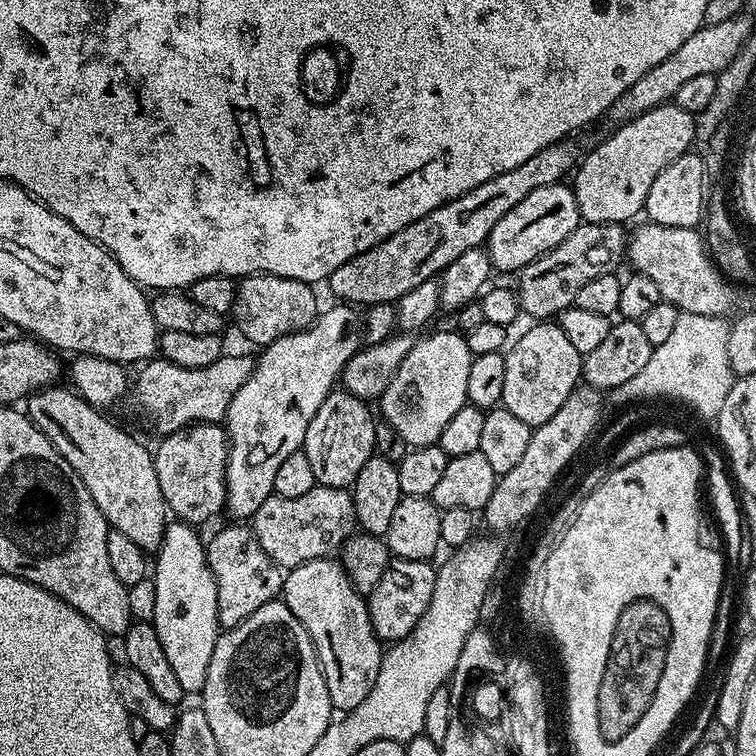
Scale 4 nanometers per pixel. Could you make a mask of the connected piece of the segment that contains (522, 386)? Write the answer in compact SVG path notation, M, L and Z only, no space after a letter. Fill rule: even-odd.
M536 322L531 325L507 349L506 386L502 386L504 395L502 407L510 410L522 422L539 426L550 422L554 414L570 398L577 384L582 380L582 354L570 346L564 333L552 322Z

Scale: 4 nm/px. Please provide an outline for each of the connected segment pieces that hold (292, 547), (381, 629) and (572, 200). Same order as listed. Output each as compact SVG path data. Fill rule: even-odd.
M314 487L302 498L282 498L275 494L266 498L250 518L250 527L262 550L270 554L281 569L297 568L302 562L325 559L341 547L346 538L357 531L352 493L347 488Z
M396 558L389 563L386 574L382 576L382 582L366 596L372 629L375 630L381 641L401 640L415 628L415 624L430 605L436 576L437 569L426 560Z
M561 182L541 186L538 190L526 194L526 198L522 198L522 202L514 206L514 210L508 210L498 219L486 241L487 254L497 273L519 273L520 269L542 254L554 250L554 246L561 244L582 223L576 193L566 185L567 183Z

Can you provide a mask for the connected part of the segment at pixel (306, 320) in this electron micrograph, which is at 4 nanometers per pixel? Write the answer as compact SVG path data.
M257 274L254 276L245 276L239 281L236 287L236 301L232 306L230 313L231 319L236 319L236 328L252 344L267 346L278 338L291 336L293 332L303 332L311 328L316 322L318 307L316 308L316 296L313 285L303 284L301 280L291 280L281 276L265 276Z

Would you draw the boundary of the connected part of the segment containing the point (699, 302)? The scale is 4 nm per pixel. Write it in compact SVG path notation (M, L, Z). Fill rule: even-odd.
M651 222L631 235L627 255L637 273L654 278L661 301L673 304L681 312L728 318L734 309L728 305L728 291L733 285L717 268L705 247L705 239L696 228L671 228Z

